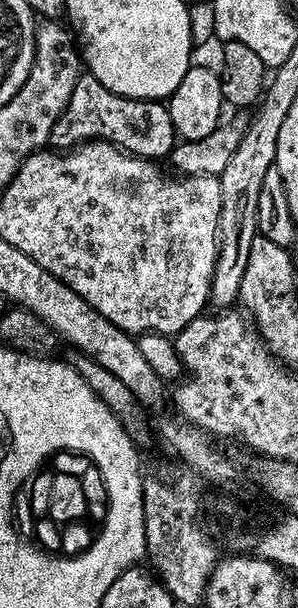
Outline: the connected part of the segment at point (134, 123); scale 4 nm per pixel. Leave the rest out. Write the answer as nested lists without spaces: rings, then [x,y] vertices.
[[[83,73],[77,85],[73,85],[73,97],[69,97],[69,105],[61,113],[49,143],[55,149],[70,149],[93,139],[113,143],[130,154],[152,161],[162,160],[162,155],[170,156],[177,142],[171,108],[166,102],[118,95],[105,89],[97,77]]]

